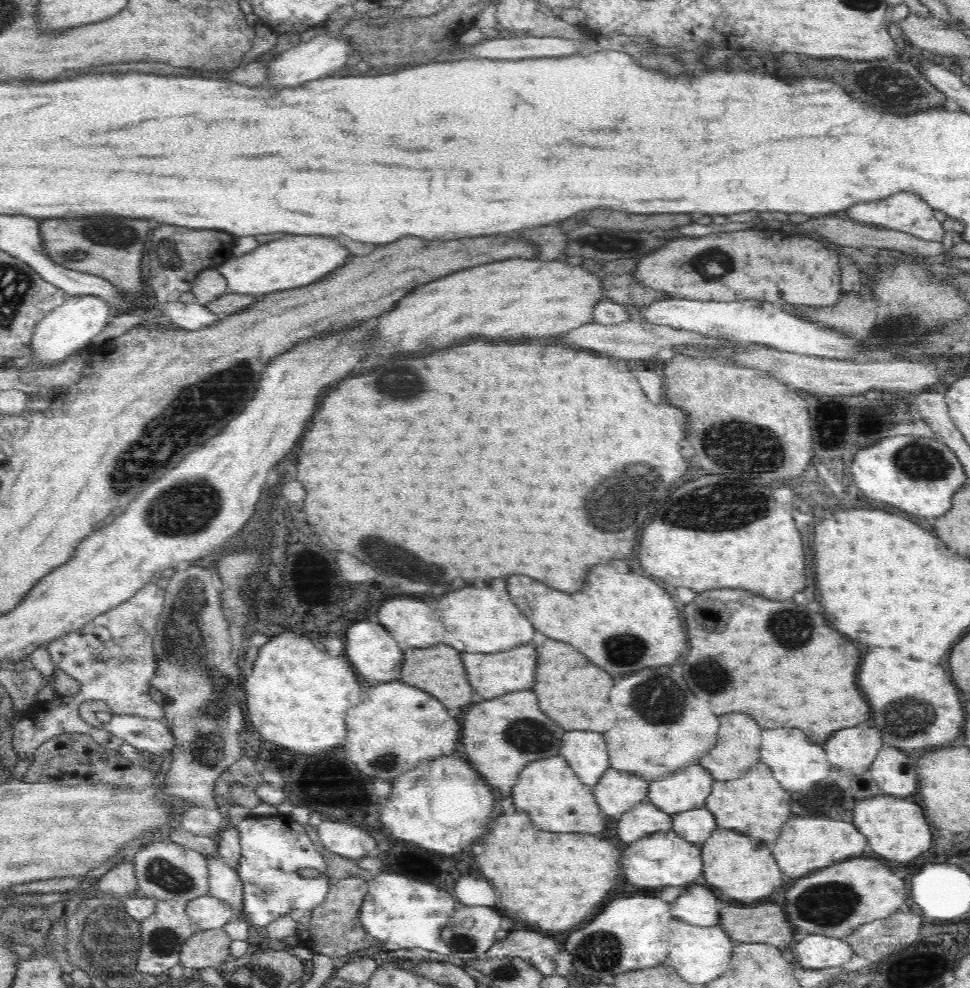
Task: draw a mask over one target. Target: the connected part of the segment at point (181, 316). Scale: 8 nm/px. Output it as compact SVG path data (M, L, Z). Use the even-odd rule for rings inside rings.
M172 301L169 303L157 302L153 305L148 305L146 310L149 308L158 310L160 312L159 316L166 316L174 326L190 331L210 326L226 317L224 314L210 312L205 305L198 302L188 304L181 301Z

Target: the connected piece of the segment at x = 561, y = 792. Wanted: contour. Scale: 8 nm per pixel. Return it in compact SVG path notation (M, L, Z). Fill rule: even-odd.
M562 755L528 764L512 788L512 798L516 808L528 812L532 824L540 830L600 834L606 828L606 820L593 789L580 781Z

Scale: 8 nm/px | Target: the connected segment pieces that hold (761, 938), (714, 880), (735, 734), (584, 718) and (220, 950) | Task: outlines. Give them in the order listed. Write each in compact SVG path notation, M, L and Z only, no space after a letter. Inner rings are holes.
M778 904L726 906L720 910L720 924L732 942L769 944L774 948L794 944L792 923Z
M716 828L712 836L704 841L701 856L704 862L704 876L706 882L718 888L722 894L740 900L740 902L754 902L772 894L776 888L782 886L782 872L776 866L768 846L760 844L760 839L751 836L742 836L738 832Z
M728 714L728 716L720 716L720 732L718 732L718 744L710 749L710 754L706 754L704 758L700 758L700 766L704 766L713 779L716 780L732 780L736 776L742 776L744 772L760 762L760 728L758 724L746 716L746 714Z
M549 638L535 646L538 651L538 670L534 692L538 696L540 708L558 722L565 731L606 732L616 724L616 714L610 708L608 692L614 686L612 678L588 662L588 658L571 644Z
M225 929L201 930L196 932L183 946L180 952L180 965L186 968L202 969L221 964L232 959L230 945L232 940Z

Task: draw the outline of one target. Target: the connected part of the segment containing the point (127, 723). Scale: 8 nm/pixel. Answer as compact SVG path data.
M113 714L105 717L102 728L108 735L112 732L113 738L134 745L154 760L163 754L172 757L172 750L176 746L176 739L165 720L144 718L135 714Z

